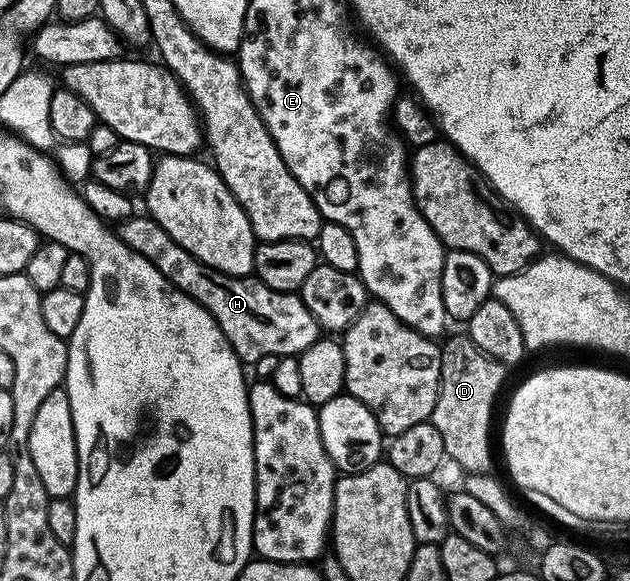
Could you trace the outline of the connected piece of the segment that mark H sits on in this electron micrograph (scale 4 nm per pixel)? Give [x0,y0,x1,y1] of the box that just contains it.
[118,215,320,363]

